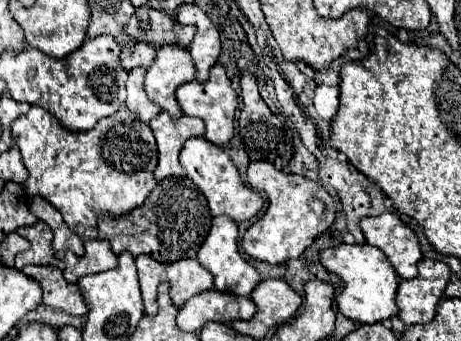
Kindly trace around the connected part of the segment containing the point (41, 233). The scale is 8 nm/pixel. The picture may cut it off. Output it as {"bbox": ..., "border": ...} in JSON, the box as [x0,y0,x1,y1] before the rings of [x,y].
{"bbox":[16,221,64,269],"border":[[[38,221],[32,227],[22,227],[18,233],[30,241],[30,249],[16,255],[16,269],[26,265],[50,265],[58,269],[64,267],[64,263],[52,251],[52,229],[46,223]]]}

